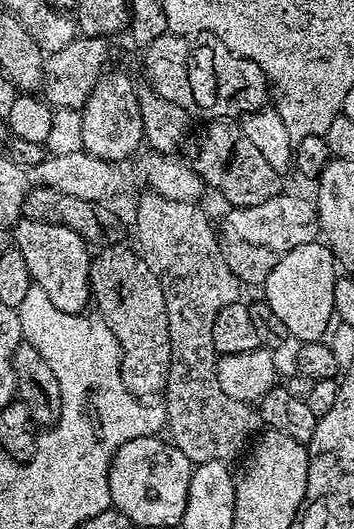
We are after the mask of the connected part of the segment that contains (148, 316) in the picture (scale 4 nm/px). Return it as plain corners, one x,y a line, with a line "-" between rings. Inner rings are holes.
109,245
100,255
93,257
88,263
88,288
91,301
94,303
95,313
99,321
120,342
120,379
125,389
132,397
139,400
148,400
151,394
159,395
164,388
164,381
168,375
170,362
170,344
168,343
168,321
166,320
166,306
162,300
162,288
146,268
135,249
127,250
124,246

